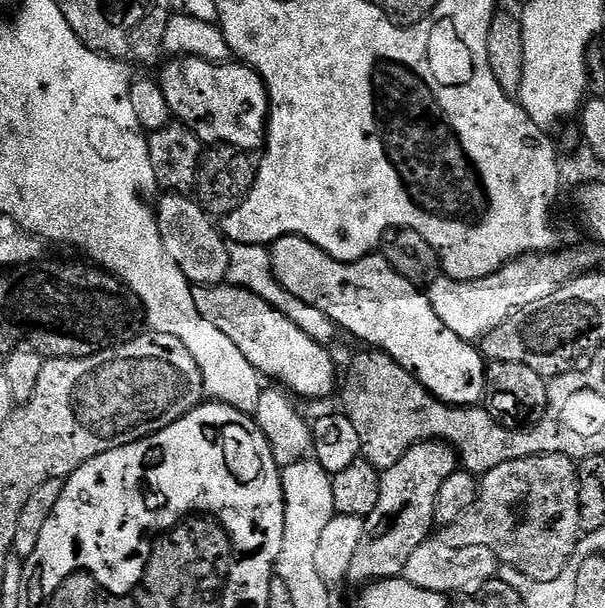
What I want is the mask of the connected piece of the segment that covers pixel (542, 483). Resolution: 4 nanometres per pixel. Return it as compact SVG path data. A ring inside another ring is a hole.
M548 453L499 463L499 467L487 471L480 478L477 498L471 503L471 507L467 507L461 517L455 519L455 523L444 526L440 532L439 539L447 543L447 547L487 547L495 551L502 566L523 571L523 575L536 581L555 579L569 566L570 559L577 552L577 542L583 536L574 458Z

